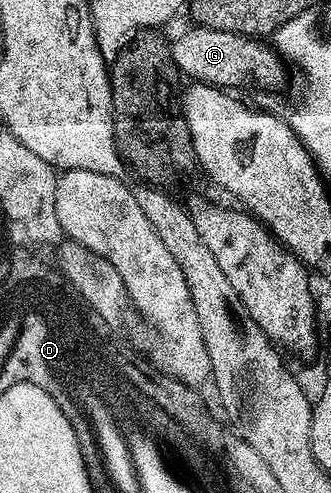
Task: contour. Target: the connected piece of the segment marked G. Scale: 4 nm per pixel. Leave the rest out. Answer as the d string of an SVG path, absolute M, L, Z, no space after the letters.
M191 25L190 30L186 30L178 39L170 42L170 54L174 57L174 62L178 65L179 71L186 74L194 82L204 82L207 86L219 88L234 88L230 86L242 86L245 82L251 82L254 86L259 86L262 90L278 90L286 82L287 63L281 54L274 49L273 45L257 38L249 38L236 32L224 32L216 28L207 26Z

